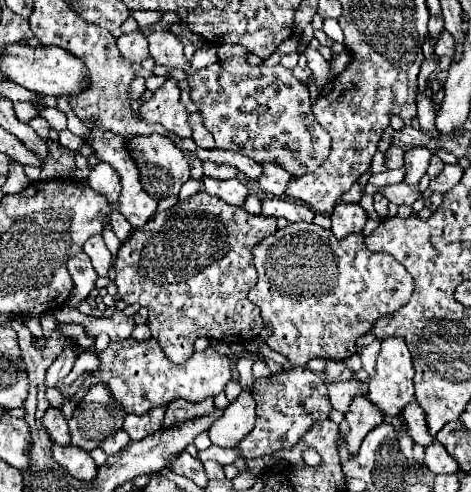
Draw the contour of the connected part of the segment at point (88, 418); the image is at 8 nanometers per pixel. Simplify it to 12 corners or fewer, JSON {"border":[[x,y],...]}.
{"border":[[94,384],[68,422],[88,452],[122,428],[126,410],[108,384]]}

